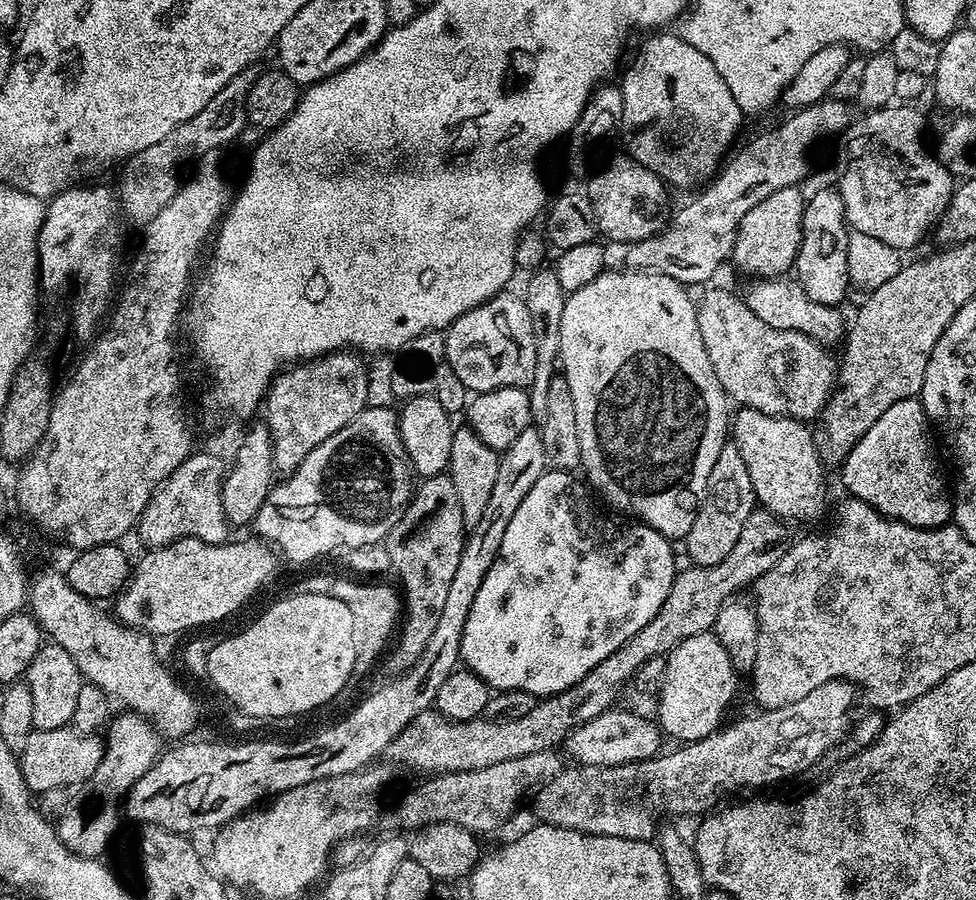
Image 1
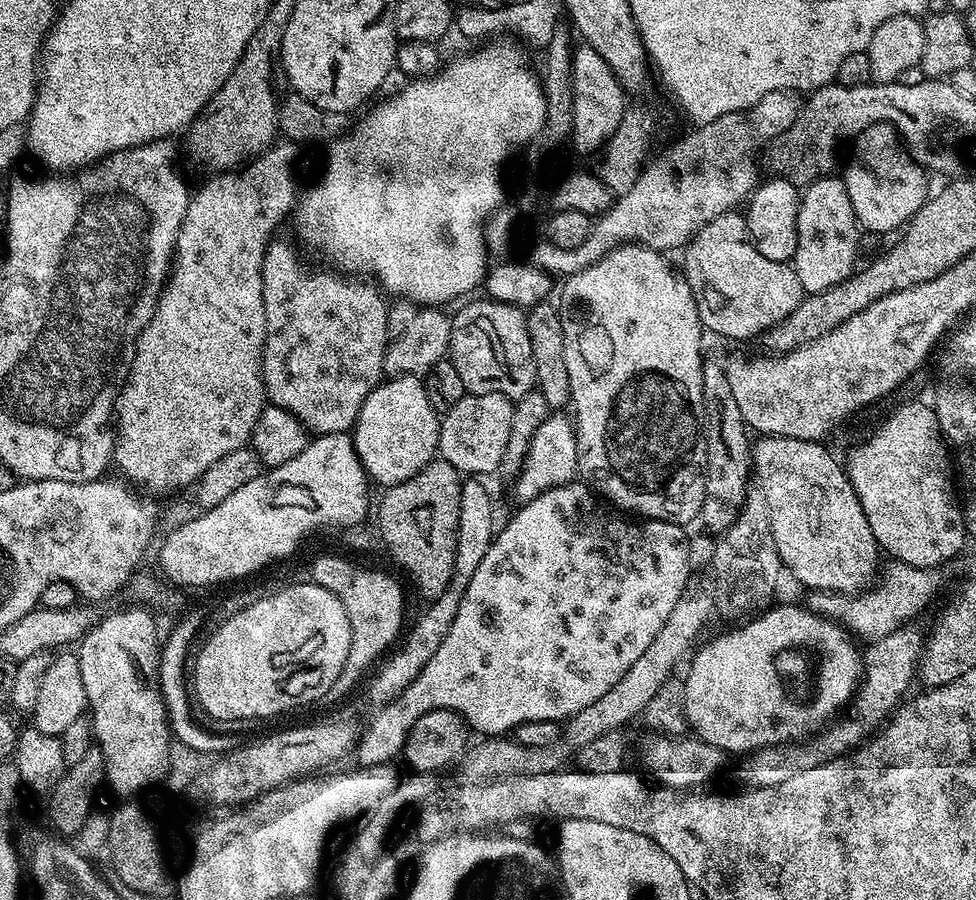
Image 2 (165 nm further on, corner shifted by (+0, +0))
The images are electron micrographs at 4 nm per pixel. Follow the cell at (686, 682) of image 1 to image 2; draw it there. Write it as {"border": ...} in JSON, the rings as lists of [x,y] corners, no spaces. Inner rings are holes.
{"border":[[[784,604],[766,611],[761,611],[757,620],[714,637],[709,644],[701,643],[695,649],[696,657],[694,652],[692,665],[686,673],[685,714],[691,731],[696,731],[693,733],[699,739],[727,754],[747,754],[773,744],[800,742],[819,733],[860,687],[861,649],[851,644],[849,633],[835,619],[796,604]]]}

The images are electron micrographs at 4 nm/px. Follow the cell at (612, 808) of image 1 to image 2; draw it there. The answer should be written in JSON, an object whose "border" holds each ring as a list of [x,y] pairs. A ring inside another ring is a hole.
{"border":[[[916,626],[896,628],[890,634],[871,641],[863,649],[864,677],[850,701],[852,716],[829,723],[823,731],[813,735],[807,742],[773,744],[770,748],[758,748],[755,752],[747,753],[740,764],[740,780],[744,783],[741,785],[748,788],[778,786],[778,782],[787,782],[789,778],[794,778],[794,774],[802,774],[802,770],[810,770],[827,760],[835,760],[837,756],[851,752],[869,739],[895,713],[901,701],[909,695],[908,687],[912,680],[914,684],[917,679],[920,654],[924,650],[926,636],[923,631],[920,633],[912,627]]]}

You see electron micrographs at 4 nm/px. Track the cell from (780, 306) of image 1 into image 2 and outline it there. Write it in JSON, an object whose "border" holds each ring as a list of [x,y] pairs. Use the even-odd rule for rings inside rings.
{"border":[[[739,211],[723,212],[699,228],[682,255],[682,275],[694,294],[701,325],[728,340],[759,337],[794,314],[804,301],[804,287],[791,263],[774,262],[766,254],[758,254],[748,232],[748,221]]]}

